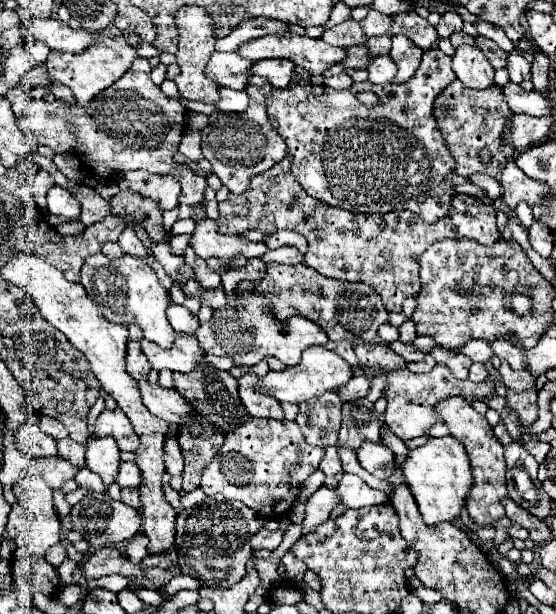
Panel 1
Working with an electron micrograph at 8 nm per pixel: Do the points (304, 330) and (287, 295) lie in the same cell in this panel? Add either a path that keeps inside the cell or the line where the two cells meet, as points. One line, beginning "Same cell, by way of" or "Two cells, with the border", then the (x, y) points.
Two cells, with the border (278, 320), (284, 322), (288, 321), (288, 319), (291, 319), (295, 316), (305, 317), (306, 319), (309, 319), (310, 321), (317, 323), (324, 331)

